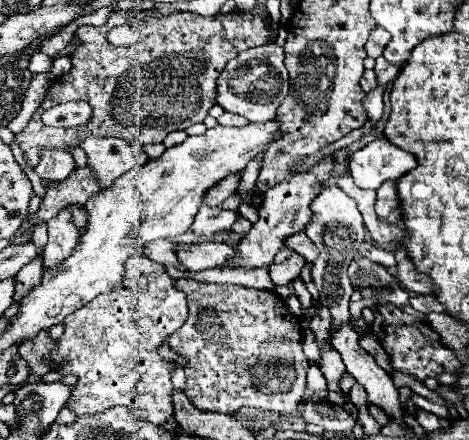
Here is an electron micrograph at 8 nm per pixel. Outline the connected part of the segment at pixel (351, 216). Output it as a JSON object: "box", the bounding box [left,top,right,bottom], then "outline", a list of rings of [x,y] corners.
{"box":[306,184,366,350],"outline":[[[328,184],[320,196],[314,198],[312,202],[312,220],[306,226],[306,234],[308,238],[312,238],[312,242],[320,248],[320,256],[312,266],[312,282],[320,292],[320,300],[328,306],[330,316],[332,316],[332,326],[328,330],[328,338],[324,340],[322,348],[334,350],[332,346],[332,334],[342,328],[348,326],[350,322],[350,310],[348,310],[348,302],[350,296],[354,292],[352,282],[346,276],[346,270],[350,266],[350,262],[360,254],[360,248],[366,240],[366,228],[362,222],[362,214],[358,212],[358,206],[354,204],[354,200],[350,196],[346,196],[336,184]]]}

